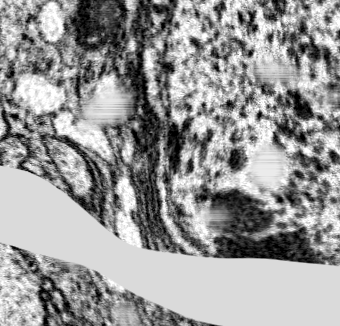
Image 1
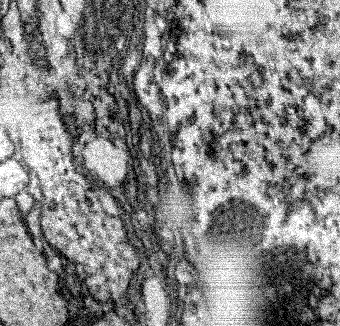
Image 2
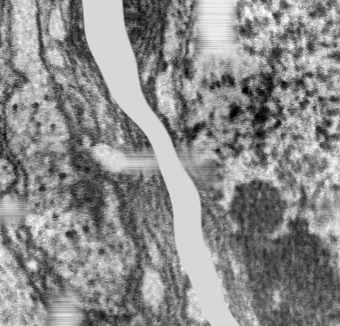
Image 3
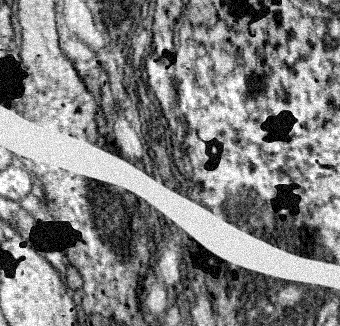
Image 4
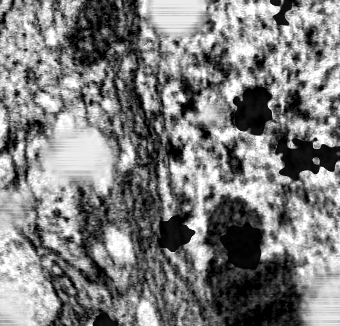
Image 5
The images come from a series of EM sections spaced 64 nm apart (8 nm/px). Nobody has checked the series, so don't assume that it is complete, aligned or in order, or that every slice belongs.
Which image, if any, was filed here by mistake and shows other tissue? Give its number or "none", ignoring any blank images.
none

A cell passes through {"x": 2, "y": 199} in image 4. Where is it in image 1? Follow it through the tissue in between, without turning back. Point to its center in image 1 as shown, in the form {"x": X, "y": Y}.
{"x": 6, "y": 289}

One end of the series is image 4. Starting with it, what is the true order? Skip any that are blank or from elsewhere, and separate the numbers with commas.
4, 3, 2, 5, 1

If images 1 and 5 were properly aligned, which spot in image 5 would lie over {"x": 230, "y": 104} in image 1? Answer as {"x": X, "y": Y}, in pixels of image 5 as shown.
{"x": 220, "y": 117}

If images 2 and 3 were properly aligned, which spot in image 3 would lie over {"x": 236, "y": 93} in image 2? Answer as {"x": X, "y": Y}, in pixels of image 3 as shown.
{"x": 252, "y": 90}

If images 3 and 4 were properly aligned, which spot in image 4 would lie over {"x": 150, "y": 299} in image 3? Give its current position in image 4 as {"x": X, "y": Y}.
{"x": 153, "y": 311}

